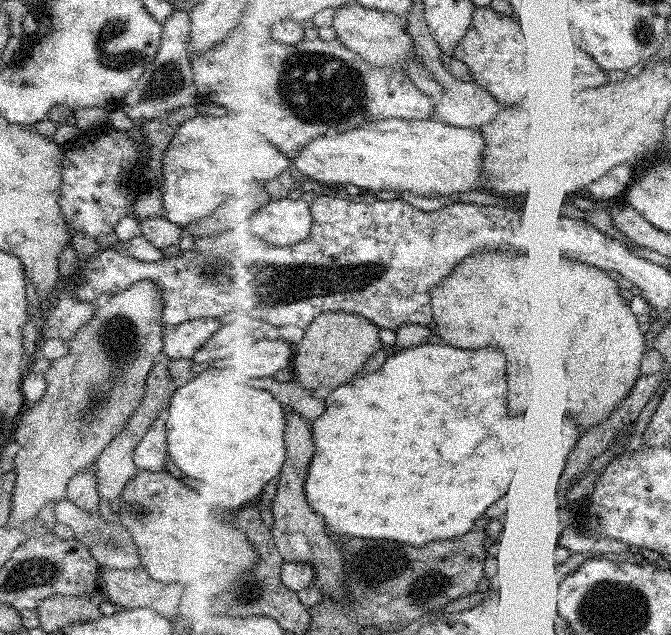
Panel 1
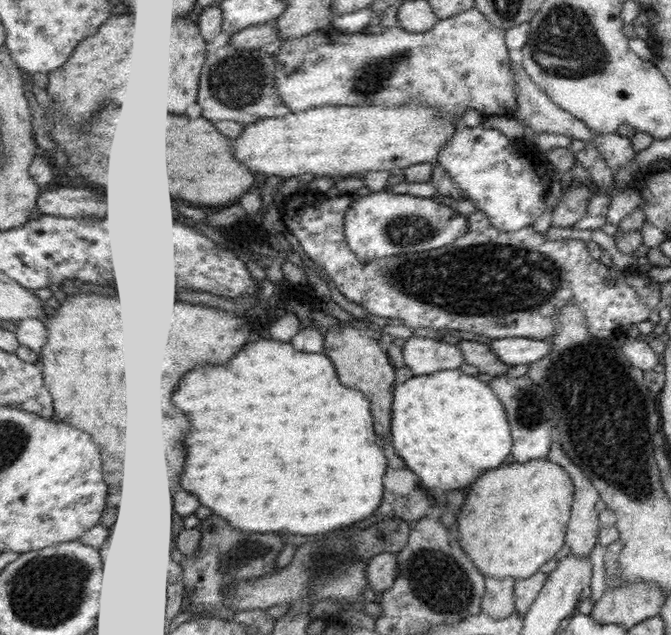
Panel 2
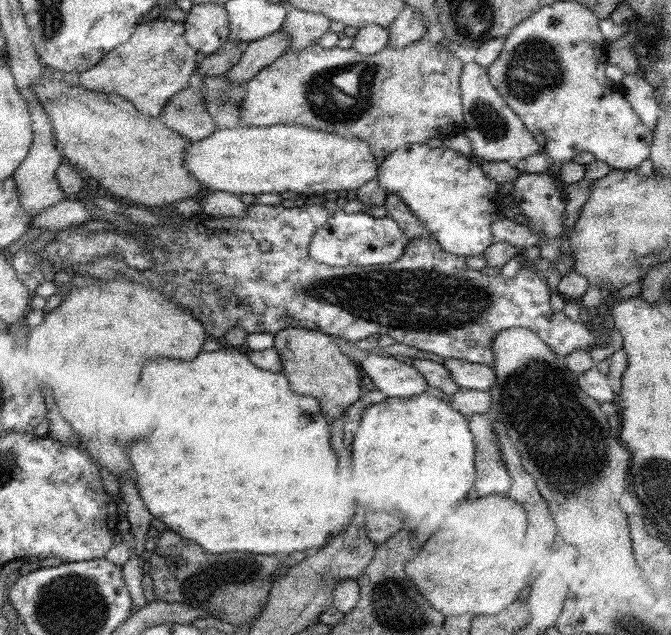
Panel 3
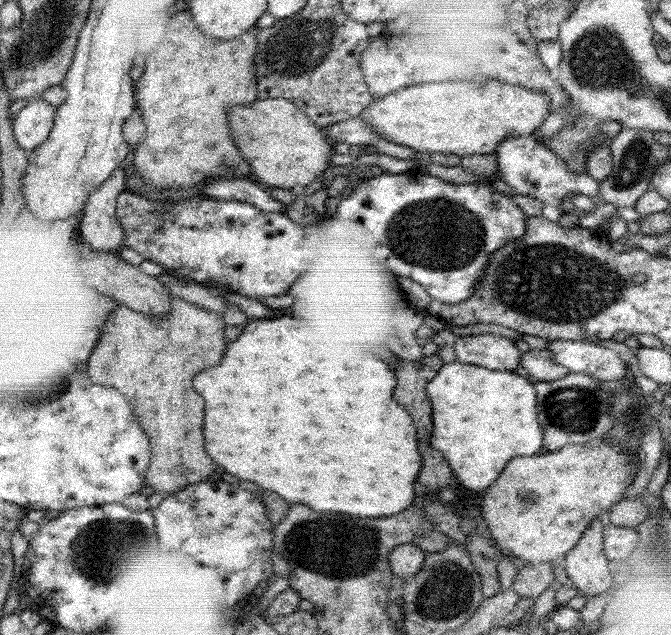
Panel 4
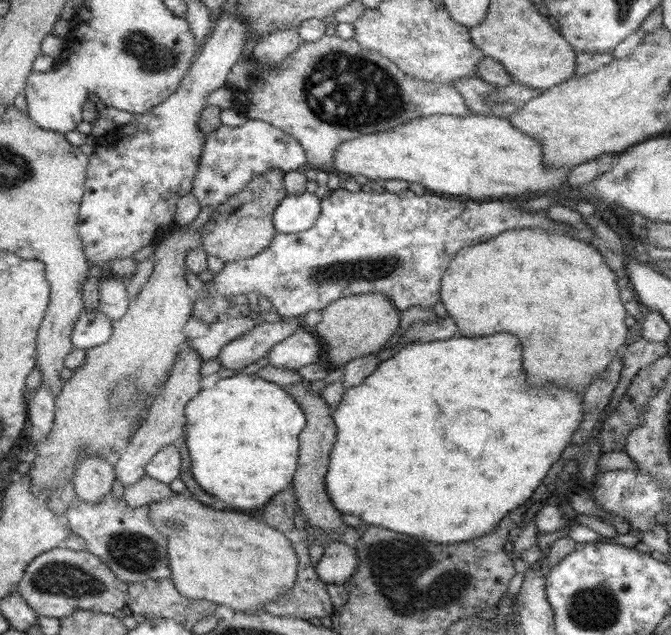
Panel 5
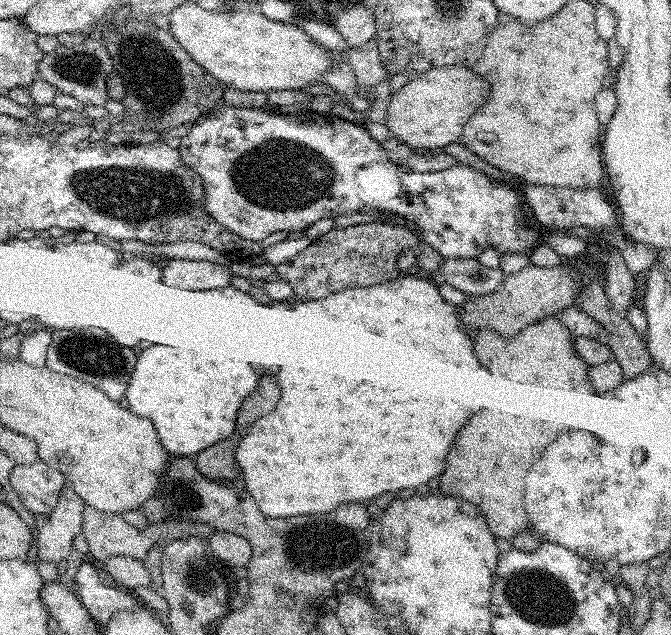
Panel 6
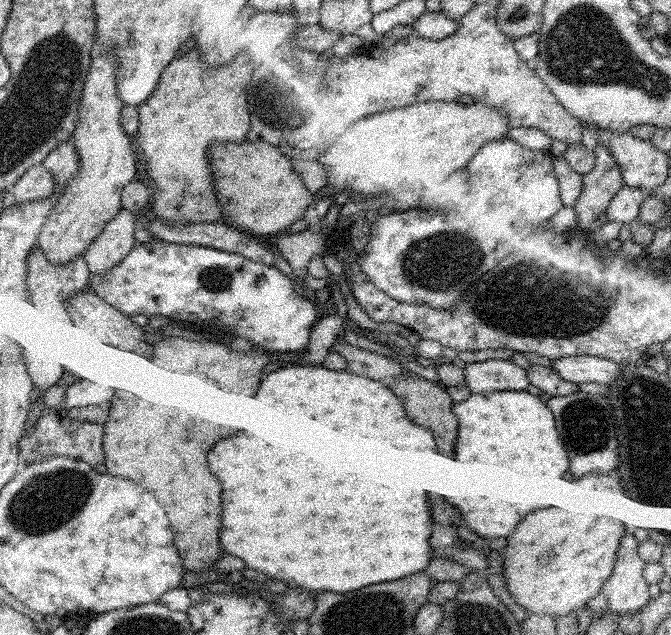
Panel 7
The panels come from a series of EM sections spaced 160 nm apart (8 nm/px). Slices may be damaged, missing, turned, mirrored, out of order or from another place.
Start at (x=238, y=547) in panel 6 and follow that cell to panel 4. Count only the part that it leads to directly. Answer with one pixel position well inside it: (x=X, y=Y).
(x=404, y=562)

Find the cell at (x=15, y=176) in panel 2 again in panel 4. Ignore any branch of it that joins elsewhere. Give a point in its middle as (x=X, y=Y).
(x=100, y=225)

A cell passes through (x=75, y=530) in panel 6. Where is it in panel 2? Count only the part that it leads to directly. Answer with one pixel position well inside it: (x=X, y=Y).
(x=581, y=531)

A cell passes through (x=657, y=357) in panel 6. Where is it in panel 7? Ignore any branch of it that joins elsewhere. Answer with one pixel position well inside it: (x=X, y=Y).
(x=51, y=284)

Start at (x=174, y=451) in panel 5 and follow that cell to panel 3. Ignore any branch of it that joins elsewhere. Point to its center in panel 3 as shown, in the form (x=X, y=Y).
(x=493, y=479)

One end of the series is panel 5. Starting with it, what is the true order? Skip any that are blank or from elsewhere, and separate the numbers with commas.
5, 1, 3, 2, 7, 4, 6

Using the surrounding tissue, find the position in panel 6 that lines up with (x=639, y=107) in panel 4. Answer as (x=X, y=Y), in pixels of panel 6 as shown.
(x=101, y=21)

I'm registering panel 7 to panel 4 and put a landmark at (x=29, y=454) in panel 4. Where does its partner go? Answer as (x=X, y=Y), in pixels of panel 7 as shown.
(x=54, y=557)

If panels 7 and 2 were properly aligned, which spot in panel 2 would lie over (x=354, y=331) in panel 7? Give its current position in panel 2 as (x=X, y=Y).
(x=318, y=306)

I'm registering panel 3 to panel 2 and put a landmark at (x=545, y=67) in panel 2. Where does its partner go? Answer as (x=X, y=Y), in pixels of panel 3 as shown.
(x=513, y=92)

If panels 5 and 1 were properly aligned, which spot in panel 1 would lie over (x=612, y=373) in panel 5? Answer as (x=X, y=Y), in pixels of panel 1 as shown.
(x=630, y=381)

